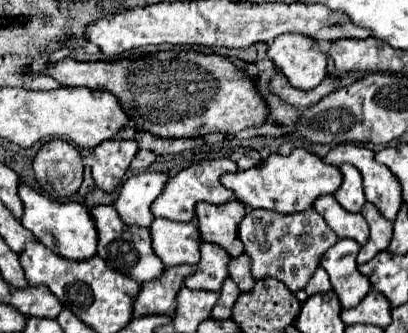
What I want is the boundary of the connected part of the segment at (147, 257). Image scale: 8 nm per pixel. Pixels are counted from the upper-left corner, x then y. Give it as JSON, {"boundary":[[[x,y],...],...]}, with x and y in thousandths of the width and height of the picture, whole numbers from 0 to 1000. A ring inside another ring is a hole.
{"boundary":[[[230,619],[230,625],[221,625],[221,649],[240,691],[240,769],[250,769],[255,787],[275,811],[314,823],[333,847],[363,847],[397,823],[402,799],[392,793],[392,775],[382,775],[382,763],[373,763],[363,685],[304,679],[275,619]],[[289,715],[304,715],[304,721],[289,721]]]}

